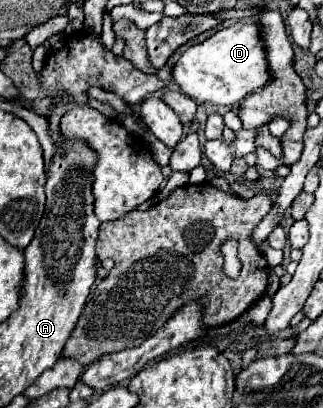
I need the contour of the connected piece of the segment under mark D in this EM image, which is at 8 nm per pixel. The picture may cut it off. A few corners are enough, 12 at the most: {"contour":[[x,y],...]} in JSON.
{"contour":[[260,24],[190,46],[174,82],[196,102],[238,104],[270,80]]}

